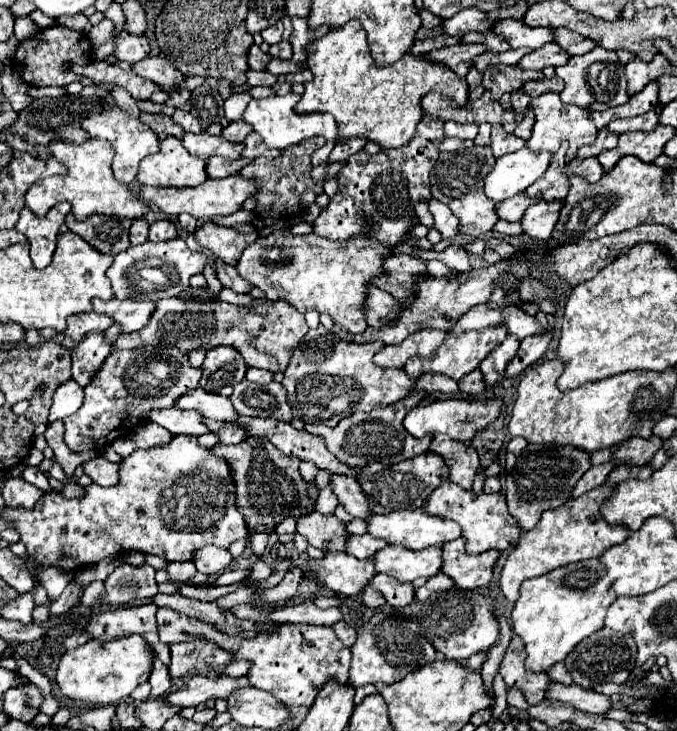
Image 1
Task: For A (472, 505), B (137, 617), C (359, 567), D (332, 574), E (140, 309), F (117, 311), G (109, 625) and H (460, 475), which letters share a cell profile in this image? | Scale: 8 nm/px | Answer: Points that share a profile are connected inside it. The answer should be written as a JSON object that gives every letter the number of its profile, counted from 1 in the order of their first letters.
{"A":1,"B":2,"C":3,"D":3,"E":4,"F":4,"G":2,"H":5}

